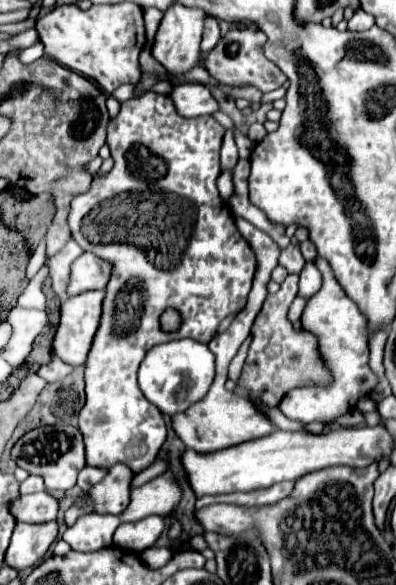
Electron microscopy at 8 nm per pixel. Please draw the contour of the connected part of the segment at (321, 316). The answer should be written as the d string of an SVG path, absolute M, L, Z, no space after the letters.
M317 257L315 267L323 275L323 287L319 289L319 293L315 293L307 301L305 311L301 315L301 327L317 337L320 353L331 371L331 383L297 387L293 391L287 391L287 395L283 395L279 407L281 407L283 415L291 421L301 421L301 423L319 421L323 425L331 425L337 417L351 411L361 397L369 395L375 389L377 377L367 367L369 347L367 347L365 315L357 309L357 305L345 295L341 285L335 281L325 259Z

